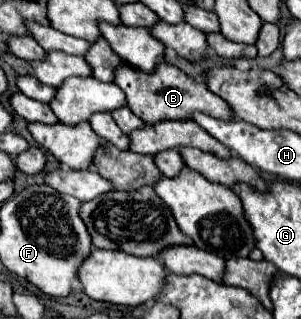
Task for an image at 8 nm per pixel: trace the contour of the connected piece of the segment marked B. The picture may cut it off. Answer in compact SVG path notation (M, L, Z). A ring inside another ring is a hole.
M162 62L152 74L140 72L124 64L124 68L116 72L114 82L124 90L128 108L150 126L162 120L190 120L192 112L208 112L208 116L216 116L218 120L232 120L232 110L220 96L208 90L204 82L196 82L194 78L186 76L182 70L172 68L166 62Z

